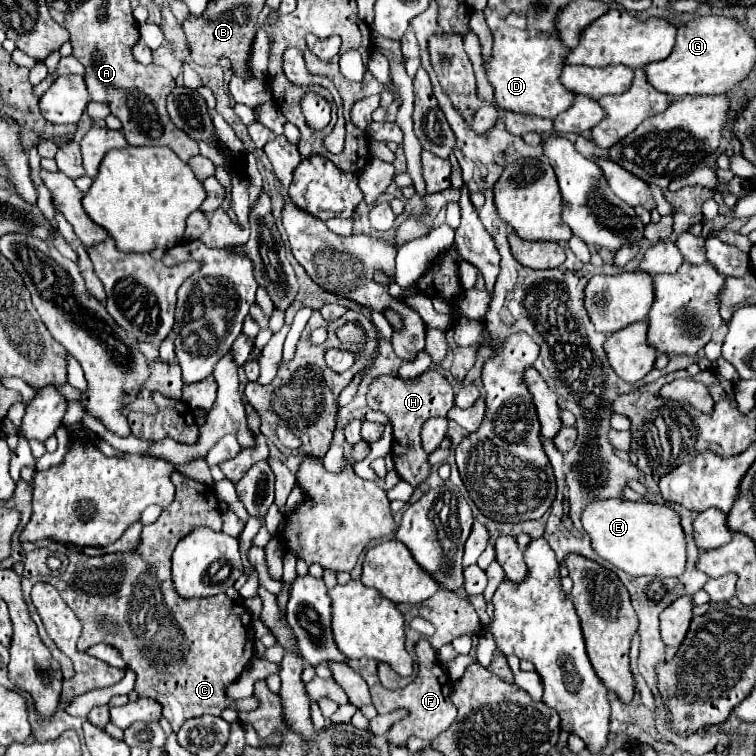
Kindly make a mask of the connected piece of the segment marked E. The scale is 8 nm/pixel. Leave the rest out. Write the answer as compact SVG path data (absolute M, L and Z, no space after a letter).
M605 499L585 507L581 523L589 533L597 555L629 575L681 577L685 571L685 533L679 513L675 513L671 507L633 503L625 499Z

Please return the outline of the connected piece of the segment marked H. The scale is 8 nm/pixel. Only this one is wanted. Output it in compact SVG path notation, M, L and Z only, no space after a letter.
M425 371L415 379L401 379L401 377L377 377L367 393L367 405L373 411L381 411L389 417L393 425L393 447L391 455L395 461L395 469L403 481L417 487L429 477L429 461L427 453L421 447L421 427L431 417L447 417L453 403L453 389L449 381L439 371Z

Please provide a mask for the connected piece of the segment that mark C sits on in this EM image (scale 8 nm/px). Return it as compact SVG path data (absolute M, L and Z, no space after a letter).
M173 473L171 481L175 485L175 501L169 503L155 523L143 527L141 547L133 551L133 555L103 555L103 557L87 557L83 553L69 551L61 543L53 541L39 541L37 545L49 547L53 551L61 551L69 559L69 567L61 577L49 579L49 583L59 589L65 603L73 609L77 619L83 625L81 637L77 647L85 651L95 643L109 643L119 649L121 657L125 659L127 667L137 673L135 691L139 697L157 699L163 705L163 717L171 723L173 731L177 733L181 723L191 717L199 715L221 715L223 709L235 711L253 711L259 705L255 695L245 699L231 699L225 689L235 683L253 657L253 633L251 633L251 617L247 609L231 601L227 595L215 597L199 597L199 599L185 599L181 597L171 577L171 557L175 545L181 537L185 537L195 527L211 527L221 531L221 515L219 515L219 501L213 487L189 479L181 473Z

